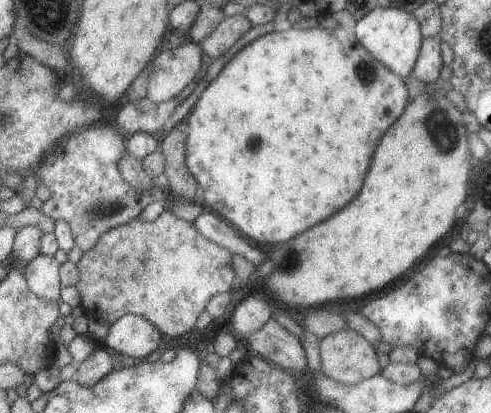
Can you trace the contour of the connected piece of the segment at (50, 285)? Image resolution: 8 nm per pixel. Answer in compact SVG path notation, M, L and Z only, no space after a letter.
M38 253L21 267L27 287L44 302L59 301L60 286L58 262L53 256Z

